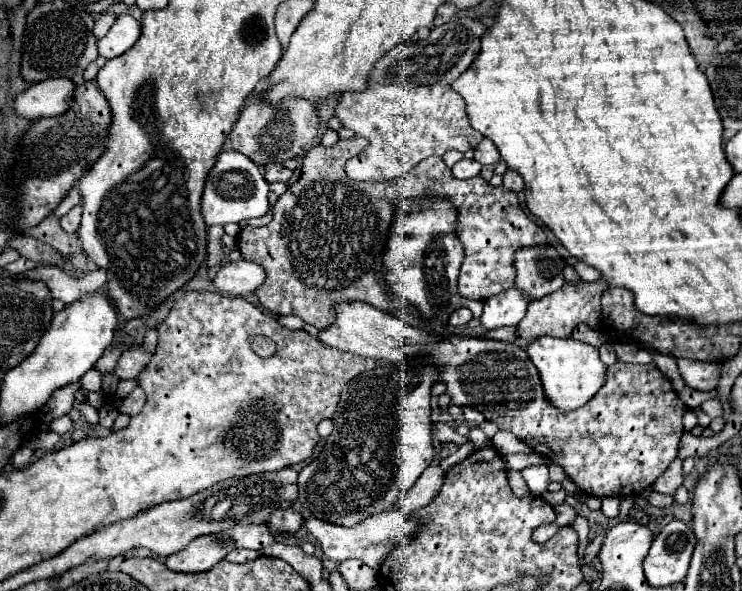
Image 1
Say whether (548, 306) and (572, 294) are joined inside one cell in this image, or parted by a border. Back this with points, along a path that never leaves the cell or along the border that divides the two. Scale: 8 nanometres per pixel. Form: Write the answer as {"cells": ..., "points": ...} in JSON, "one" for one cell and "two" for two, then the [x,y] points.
{"cells":"one","points":[[560,302]]}

